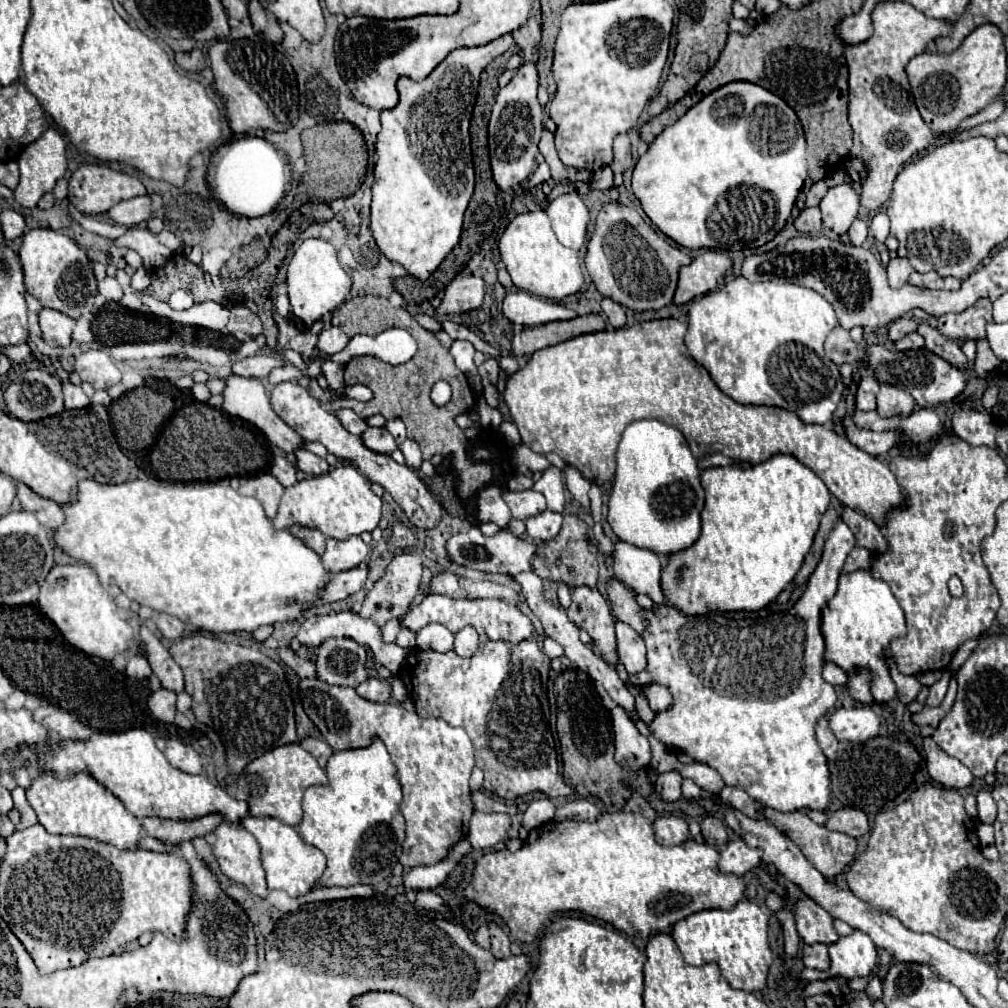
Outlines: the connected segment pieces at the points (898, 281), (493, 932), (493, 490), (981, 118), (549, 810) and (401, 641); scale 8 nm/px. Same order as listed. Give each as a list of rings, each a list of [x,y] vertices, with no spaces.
[[[892,258],[888,264],[888,282],[892,288],[902,288],[908,282],[908,276],[912,274],[912,266],[906,258]]]
[[[490,922],[488,928],[490,928],[490,940],[492,940],[492,954],[496,958],[508,958],[510,956],[510,938],[508,938],[508,934],[496,922]]]
[[[488,484],[478,494],[478,518],[480,522],[494,522],[502,530],[508,528],[512,514],[506,502],[502,500],[502,488],[498,484]]]
[[[998,98],[996,102],[992,102],[990,106],[986,106],[984,110],[980,110],[978,114],[974,114],[974,116],[970,116],[970,118],[962,120],[956,132],[964,132],[964,130],[968,130],[968,128],[974,128],[974,126],[978,126],[978,124],[984,124],[984,122],[996,120],[996,118],[998,118],[998,116],[1004,112],[1004,108],[1006,108],[1006,106],[1004,106],[1004,102]]]
[[[536,800],[528,806],[528,810],[524,812],[524,820],[522,820],[522,826],[526,830],[534,830],[538,828],[542,822],[550,822],[554,818],[554,804],[550,800]]]
[[[401,626],[396,638],[396,644],[405,649],[412,649],[415,647],[416,635],[414,632]]]

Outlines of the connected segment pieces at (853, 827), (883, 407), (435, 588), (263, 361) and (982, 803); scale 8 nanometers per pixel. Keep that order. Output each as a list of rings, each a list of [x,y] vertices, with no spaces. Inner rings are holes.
[[[842,808],[842,810],[836,810],[834,814],[830,814],[826,828],[850,834],[854,838],[860,838],[860,836],[868,834],[868,830],[870,830],[866,814],[860,810],[854,810],[854,808]]]
[[[880,384],[878,392],[878,412],[882,416],[892,416],[892,414],[910,414],[914,410],[916,402],[912,396],[904,390],[898,390],[892,384]]]
[[[444,572],[444,574],[438,574],[432,578],[432,592],[448,594],[452,598],[470,598],[470,594],[458,586],[456,576],[450,572]]]
[[[262,354],[262,356],[254,356],[254,358],[244,358],[232,364],[232,372],[238,376],[246,376],[246,378],[266,378],[270,374],[272,368],[276,366],[284,366],[286,362],[282,358],[270,356],[270,354]]]
[[[980,790],[976,800],[978,800],[978,818],[980,818],[980,822],[994,824],[994,820],[996,820],[996,802],[994,802],[992,794],[986,792],[986,790]]]

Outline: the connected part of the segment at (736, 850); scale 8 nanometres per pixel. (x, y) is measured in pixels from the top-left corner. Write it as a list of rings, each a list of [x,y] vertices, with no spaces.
[[[738,838],[728,842],[726,848],[722,850],[720,870],[726,874],[742,876],[744,872],[756,868],[760,862],[762,862],[760,848],[750,848],[742,838]]]

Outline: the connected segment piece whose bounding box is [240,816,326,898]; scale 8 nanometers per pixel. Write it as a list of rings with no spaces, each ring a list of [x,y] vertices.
[[[244,816],[240,820],[240,826],[252,832],[252,836],[256,836],[260,844],[262,868],[266,872],[266,882],[270,890],[284,890],[288,896],[296,898],[296,896],[306,894],[310,888],[314,888],[316,880],[322,876],[326,868],[326,858],[318,848],[304,844],[292,826],[270,816],[262,816],[262,818]]]

